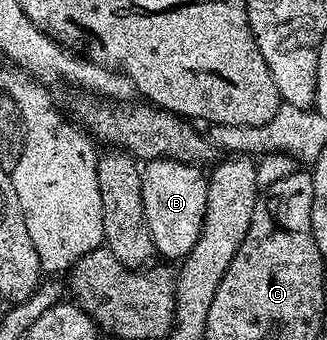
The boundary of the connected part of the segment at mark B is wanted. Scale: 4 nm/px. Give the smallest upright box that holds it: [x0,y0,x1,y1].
[140,159,208,260]

